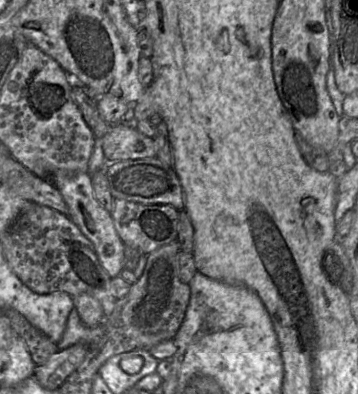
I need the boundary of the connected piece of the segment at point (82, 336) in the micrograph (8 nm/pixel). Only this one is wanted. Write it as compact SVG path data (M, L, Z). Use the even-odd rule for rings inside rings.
M74 305L69 314L66 329L57 346L59 351L62 351L77 343L84 343L90 346L90 350L94 350L103 338L104 332L103 325L96 327L84 325Z

